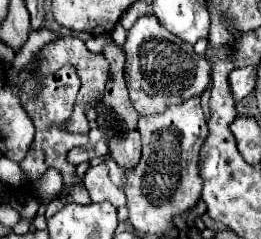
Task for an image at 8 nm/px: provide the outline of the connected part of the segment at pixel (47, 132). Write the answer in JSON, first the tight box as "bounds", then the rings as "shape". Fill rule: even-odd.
{"bounds":[18,66,88,191],"shape":[[[66,66],[58,70],[54,75],[48,75],[42,83],[44,83],[44,89],[42,89],[42,93],[40,93],[38,99],[24,97],[24,93],[18,91],[18,95],[22,99],[22,105],[24,105],[26,113],[30,113],[30,119],[34,121],[34,127],[36,127],[36,137],[32,141],[32,147],[30,147],[26,159],[20,163],[20,167],[24,169],[24,173],[28,173],[26,185],[24,185],[24,189],[28,189],[28,191],[30,191],[30,183],[36,177],[40,177],[48,167],[56,167],[62,173],[64,187],[72,185],[74,179],[76,179],[74,177],[76,175],[76,167],[66,163],[66,153],[72,147],[86,145],[88,143],[88,137],[86,135],[70,135],[70,133],[60,131],[62,123],[72,115],[72,107],[74,107],[74,101],[76,101],[76,93],[80,89],[80,83],[78,83],[75,69],[71,66]]]}

